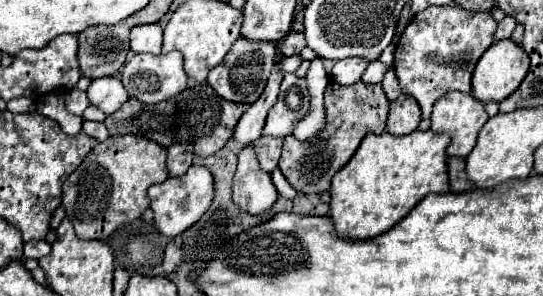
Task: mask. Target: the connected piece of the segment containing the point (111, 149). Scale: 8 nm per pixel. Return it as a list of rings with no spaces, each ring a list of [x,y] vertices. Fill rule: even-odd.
[[[113,136],[97,144],[79,168],[63,182],[61,204],[83,240],[105,240],[119,226],[135,222],[147,208],[147,188],[169,178],[165,166],[167,150],[141,136]]]

